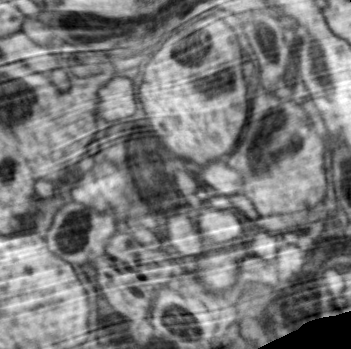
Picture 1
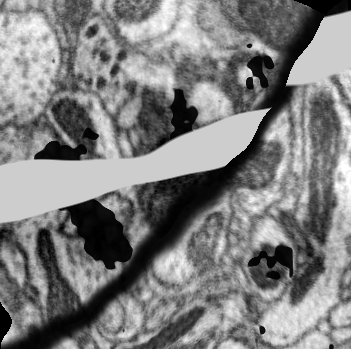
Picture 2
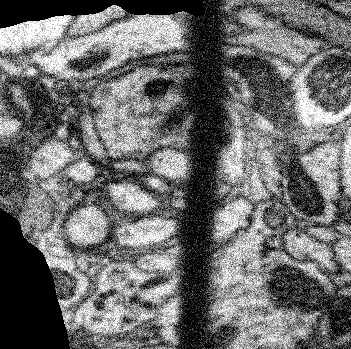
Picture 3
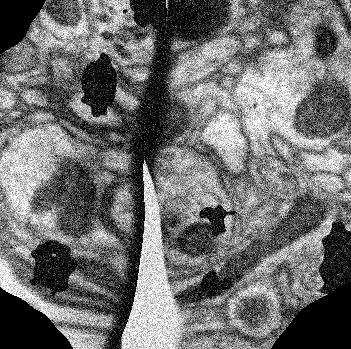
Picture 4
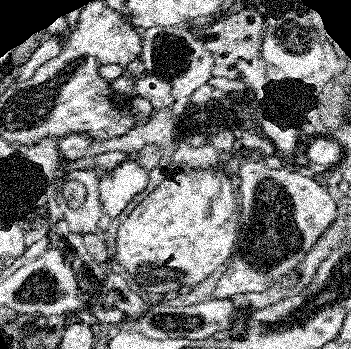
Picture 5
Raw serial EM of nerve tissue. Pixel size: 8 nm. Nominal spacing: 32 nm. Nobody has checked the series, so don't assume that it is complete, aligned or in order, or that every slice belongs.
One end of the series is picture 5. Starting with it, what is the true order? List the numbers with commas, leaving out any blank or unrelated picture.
5, 2, 4, 1, 3

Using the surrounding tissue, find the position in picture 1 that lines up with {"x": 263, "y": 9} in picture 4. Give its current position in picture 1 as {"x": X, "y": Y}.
{"x": 43, "y": 214}

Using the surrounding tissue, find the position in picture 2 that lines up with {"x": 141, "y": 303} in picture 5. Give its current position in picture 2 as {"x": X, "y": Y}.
{"x": 230, "y": 273}

